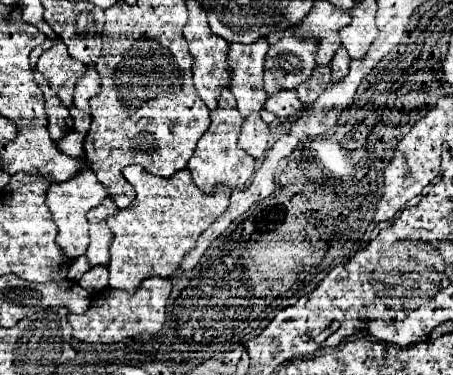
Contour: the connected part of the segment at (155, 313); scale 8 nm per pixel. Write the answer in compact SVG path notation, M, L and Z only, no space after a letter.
M151 277L141 283L135 293L127 293L121 289L103 291L105 297L95 297L99 305L89 307L81 315L69 315L69 323L73 325L73 337L85 343L119 343L127 337L135 337L141 333L157 335L165 323L165 307L171 295L171 281L163 277Z

